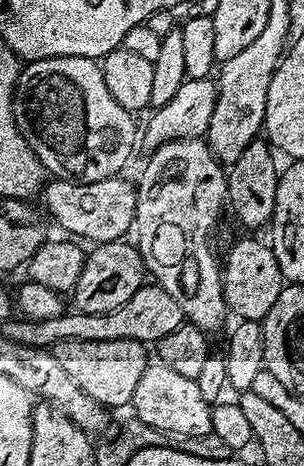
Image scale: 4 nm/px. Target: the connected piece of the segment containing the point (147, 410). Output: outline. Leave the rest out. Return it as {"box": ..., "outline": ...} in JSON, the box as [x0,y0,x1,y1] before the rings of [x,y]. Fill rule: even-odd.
{"box":[131,361,213,437],"outline":[[[160,361],[150,362],[149,367],[143,369],[143,377],[139,377],[131,407],[137,410],[136,419],[165,434],[176,432],[187,434],[188,437],[203,437],[213,430],[211,405],[203,401],[197,380],[183,377],[175,373],[175,369],[167,369],[167,365]]]}

